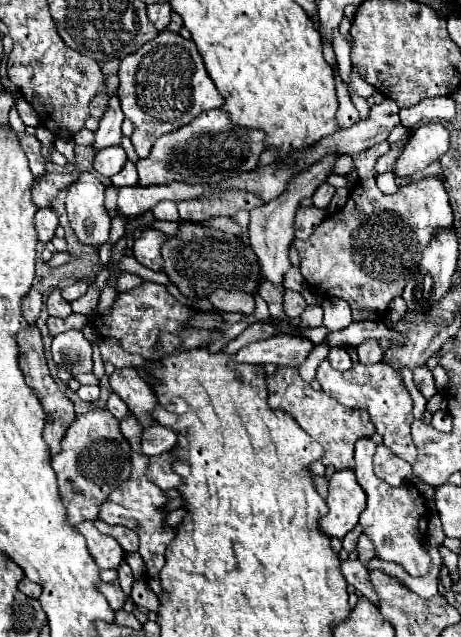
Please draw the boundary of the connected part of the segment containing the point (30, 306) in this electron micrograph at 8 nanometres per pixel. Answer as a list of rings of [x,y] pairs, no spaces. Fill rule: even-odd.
[[[30,289],[28,295],[24,297],[24,301],[22,301],[22,313],[24,313],[24,317],[26,317],[26,321],[30,325],[34,325],[36,319],[40,317],[42,303],[44,303],[44,297],[36,289]]]

